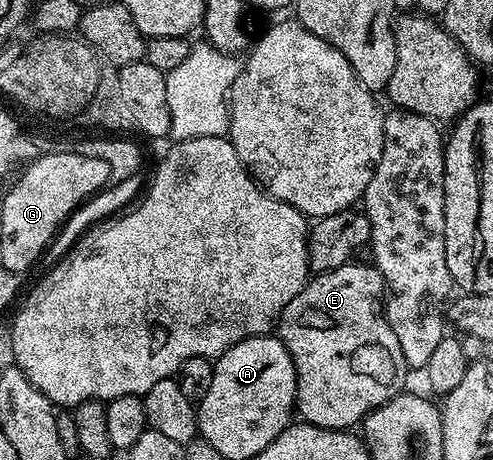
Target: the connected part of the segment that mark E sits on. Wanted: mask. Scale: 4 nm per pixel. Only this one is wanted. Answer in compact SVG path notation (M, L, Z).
M356 263L313 275L303 290L290 298L278 321L280 341L286 346L296 371L295 411L303 423L319 428L355 429L378 406L401 395L410 375L402 346L385 316L386 289L382 274L371 263Z

